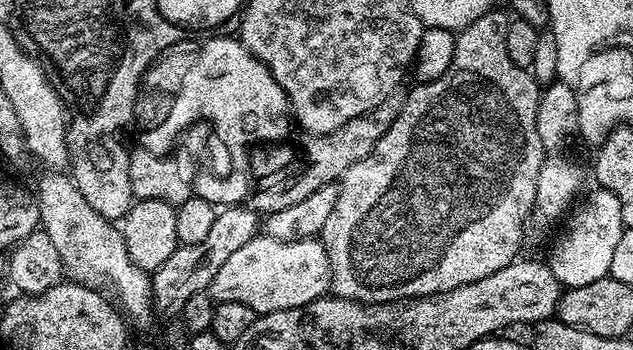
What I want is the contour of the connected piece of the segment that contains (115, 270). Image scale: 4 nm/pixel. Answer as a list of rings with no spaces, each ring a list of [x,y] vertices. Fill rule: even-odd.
[[[48,170],[40,180],[38,203],[39,227],[54,241],[58,254],[62,254],[64,270],[69,281],[84,284],[87,288],[106,290],[125,317],[148,324],[154,320],[152,311],[152,278],[134,262],[128,253],[123,231],[113,221],[102,218],[82,198],[75,180],[64,170]]]

